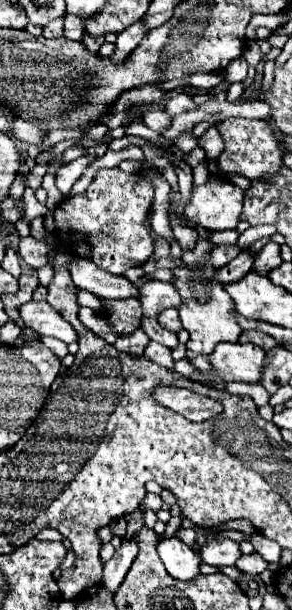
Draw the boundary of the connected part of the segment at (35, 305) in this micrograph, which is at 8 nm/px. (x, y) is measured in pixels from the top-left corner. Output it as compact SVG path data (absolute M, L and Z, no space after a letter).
M29 301L21 305L19 311L21 311L21 319L37 335L49 335L67 345L77 341L75 329L47 301Z

